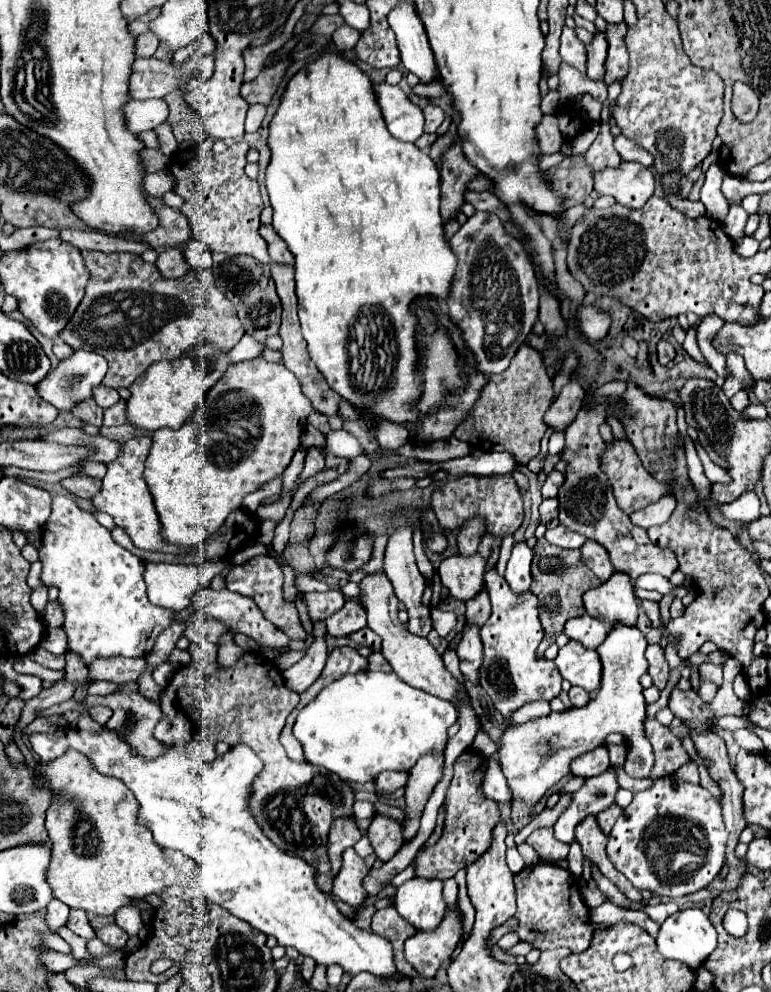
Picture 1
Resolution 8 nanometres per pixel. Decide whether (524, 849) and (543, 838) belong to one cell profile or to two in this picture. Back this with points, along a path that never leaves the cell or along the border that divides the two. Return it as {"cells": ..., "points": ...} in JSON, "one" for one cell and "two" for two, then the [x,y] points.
{"cells":"two","points":[[526,843],[530,844],[537,851],[540,861]]}

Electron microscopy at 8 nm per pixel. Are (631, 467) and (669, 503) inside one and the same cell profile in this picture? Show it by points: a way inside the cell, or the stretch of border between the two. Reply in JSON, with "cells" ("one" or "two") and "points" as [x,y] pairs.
{"cells":"two","points":[[630,515],[633,512],[637,512],[637,510],[641,510],[641,508],[646,508],[653,502],[657,502],[667,492]]}

